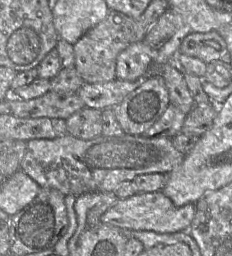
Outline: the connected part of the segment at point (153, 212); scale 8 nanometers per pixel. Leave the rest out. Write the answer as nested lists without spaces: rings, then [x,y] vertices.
[[[162,191],[152,193],[135,193],[125,199],[117,199],[101,216],[101,222],[130,232],[149,230],[158,233],[188,231],[195,213],[195,204],[189,203],[176,207]]]

